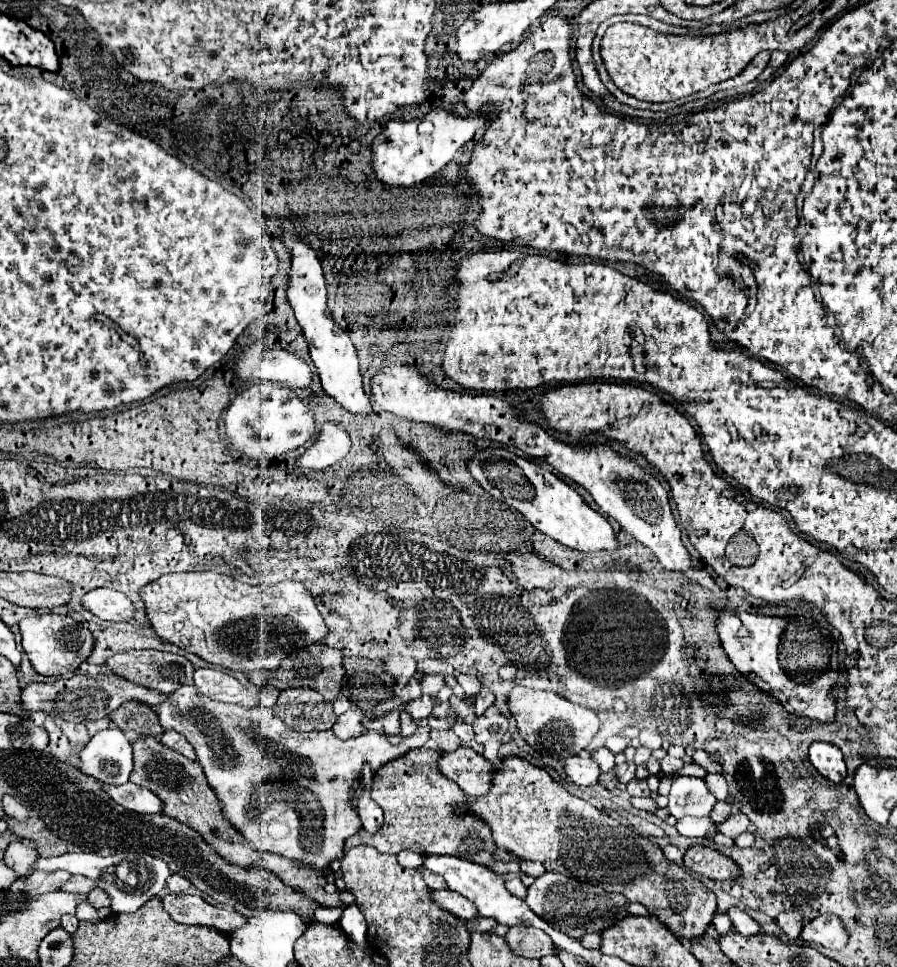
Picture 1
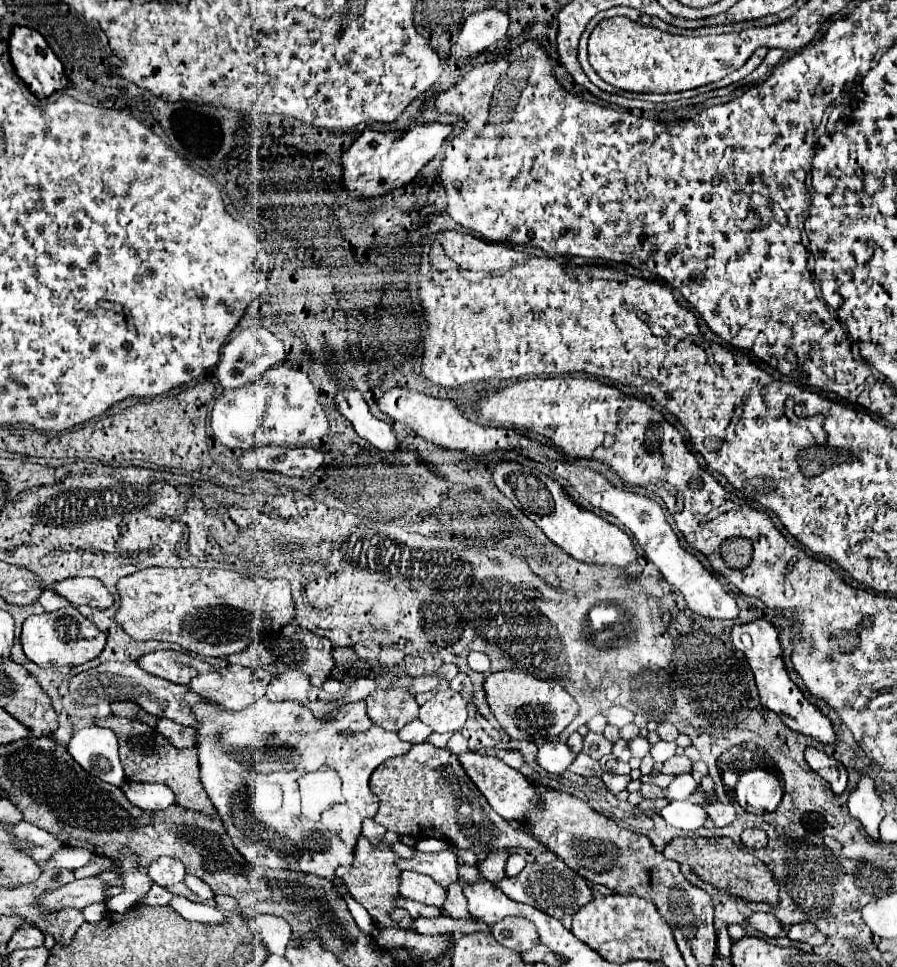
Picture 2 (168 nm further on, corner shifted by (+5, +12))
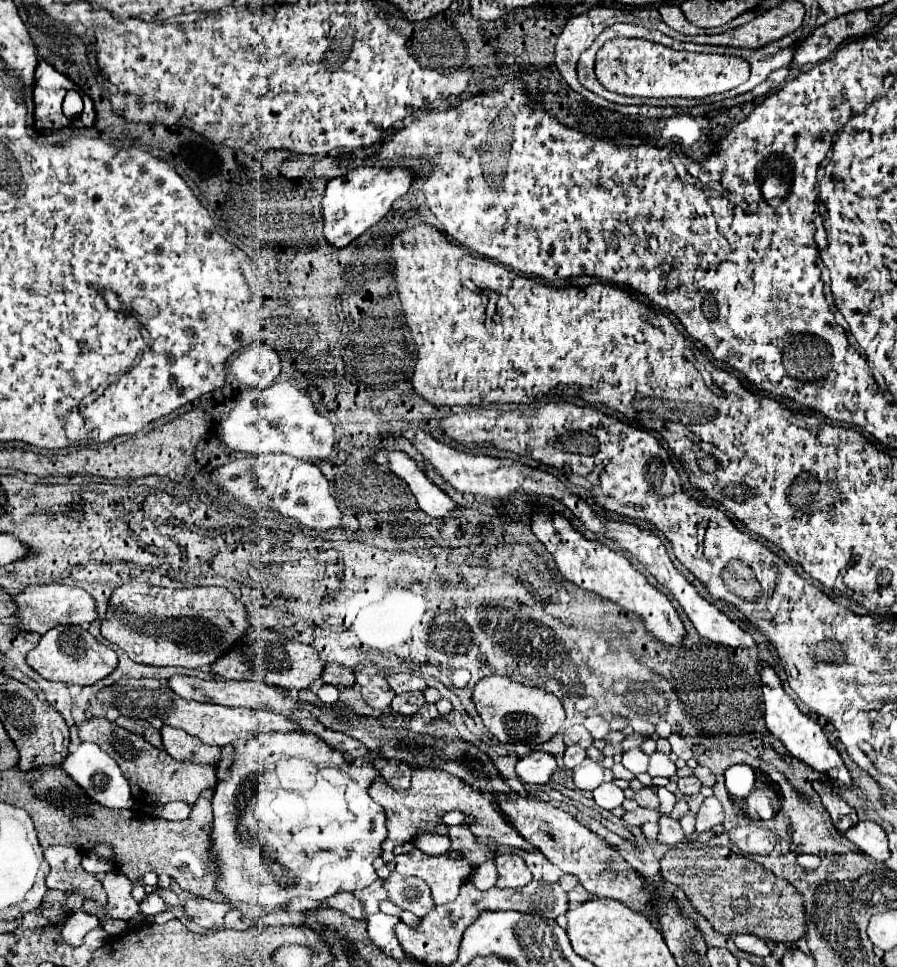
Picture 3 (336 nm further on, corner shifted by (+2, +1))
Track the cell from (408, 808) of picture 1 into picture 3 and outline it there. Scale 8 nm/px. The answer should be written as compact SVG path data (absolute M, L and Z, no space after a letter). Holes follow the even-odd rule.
M424 768L414 770L412 772L412 788L406 790L406 792L392 790L386 784L386 780L382 776L378 776L376 782L370 786L370 796L380 806L386 808L388 838L384 840L382 848L388 854L394 850L394 846L410 842L414 838L414 834L420 832L420 830L446 834L446 826L440 822L440 816L450 812L450 810L460 810L460 812L474 818L474 822L470 824L470 830L476 834L476 838L480 842L498 842L498 844L506 844L506 846L514 846L514 848L522 848L522 850L530 850L530 852L534 850L532 844L524 842L524 838L520 838L520 834L516 834L516 830L492 806L492 798L488 794L472 790L460 778L456 778L452 774L446 774L442 770L424 770Z

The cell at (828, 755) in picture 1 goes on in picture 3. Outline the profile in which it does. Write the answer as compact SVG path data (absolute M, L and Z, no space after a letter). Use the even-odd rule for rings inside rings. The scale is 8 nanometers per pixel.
M814 782L814 790L816 790L818 796L822 798L822 804L824 804L824 808L828 810L828 814L830 814L830 818L832 818L832 824L834 824L834 828L836 828L840 834L844 834L848 828L852 828L852 826L858 822L854 808L848 806L848 804L846 804L838 794L834 794L826 784Z

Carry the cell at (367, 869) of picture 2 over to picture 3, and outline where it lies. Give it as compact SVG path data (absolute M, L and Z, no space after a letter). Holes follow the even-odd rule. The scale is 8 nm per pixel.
M378 878L372 886L360 890L360 892L354 892L354 896L364 902L366 914L374 914L376 908L378 908L378 902L380 902L380 900L386 900L386 890L384 890L384 886L382 886L382 880Z

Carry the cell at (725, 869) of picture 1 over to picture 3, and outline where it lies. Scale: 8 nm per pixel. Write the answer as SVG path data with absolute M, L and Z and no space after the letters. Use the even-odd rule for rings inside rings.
M714 846L714 848L670 848L664 858L660 860L660 874L666 882L680 886L690 900L690 904L696 908L698 914L702 914L712 928L718 934L752 934L764 940L782 942L788 948L794 948L794 942L800 940L806 934L806 918L804 918L804 896L794 890L794 886L774 876L770 870L766 870L762 864L736 854L730 848Z

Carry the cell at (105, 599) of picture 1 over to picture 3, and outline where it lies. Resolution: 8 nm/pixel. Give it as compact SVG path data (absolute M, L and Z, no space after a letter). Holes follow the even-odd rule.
M42 584L42 586L26 586L20 594L14 596L16 602L16 628L18 632L36 632L46 634L50 628L58 624L90 624L96 618L94 598L76 586L64 584Z

